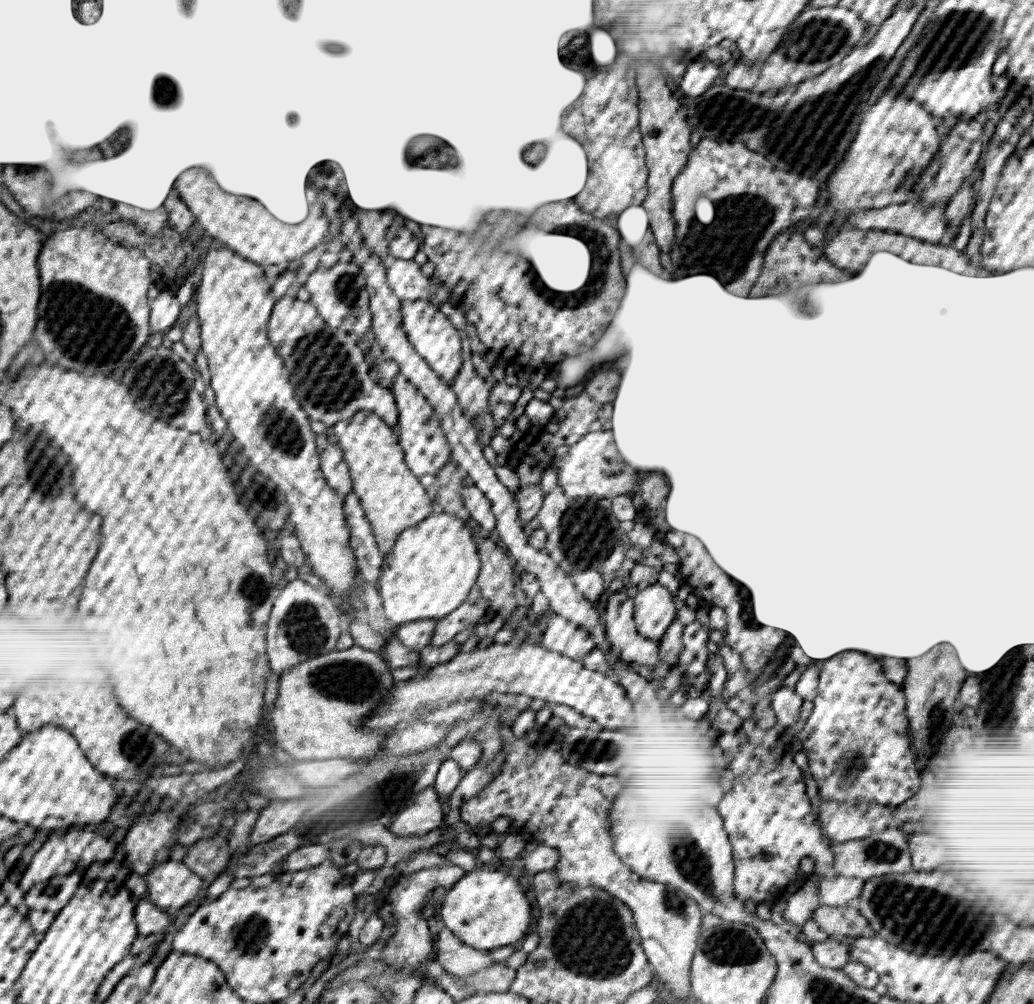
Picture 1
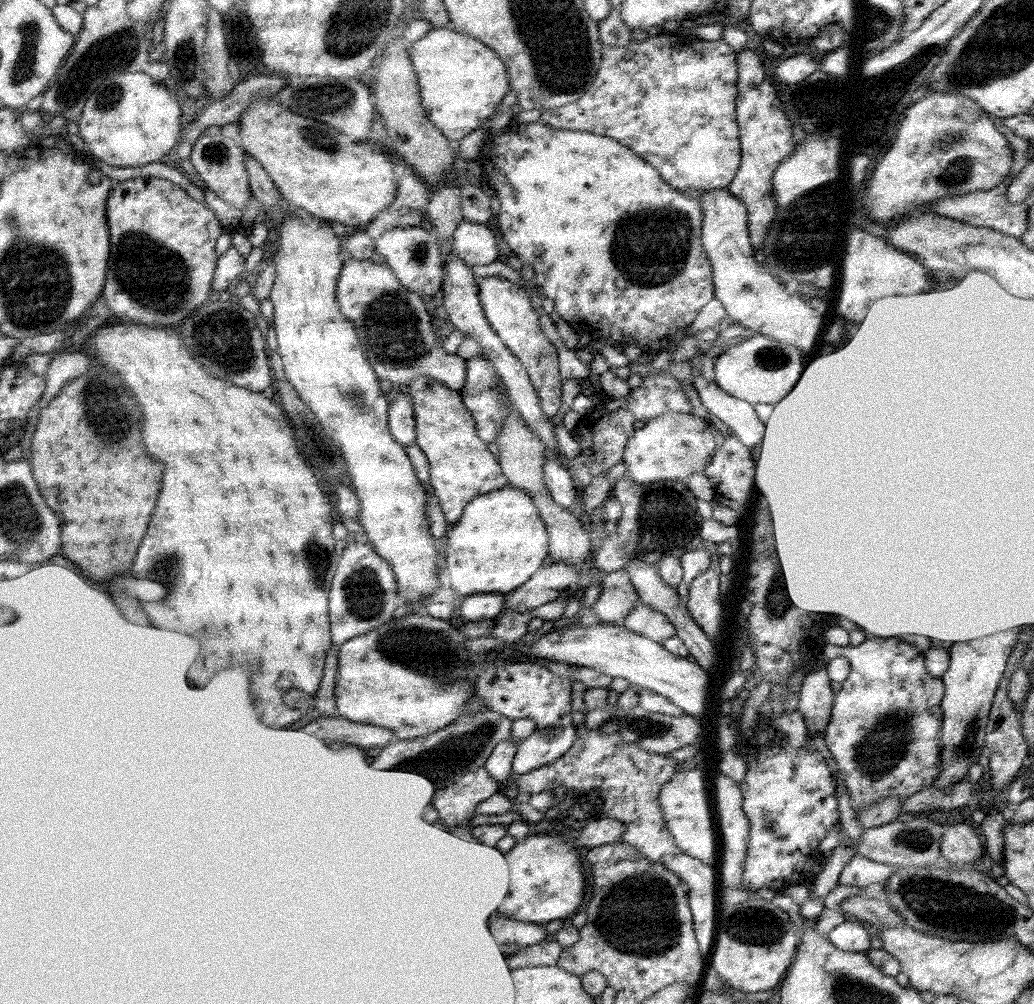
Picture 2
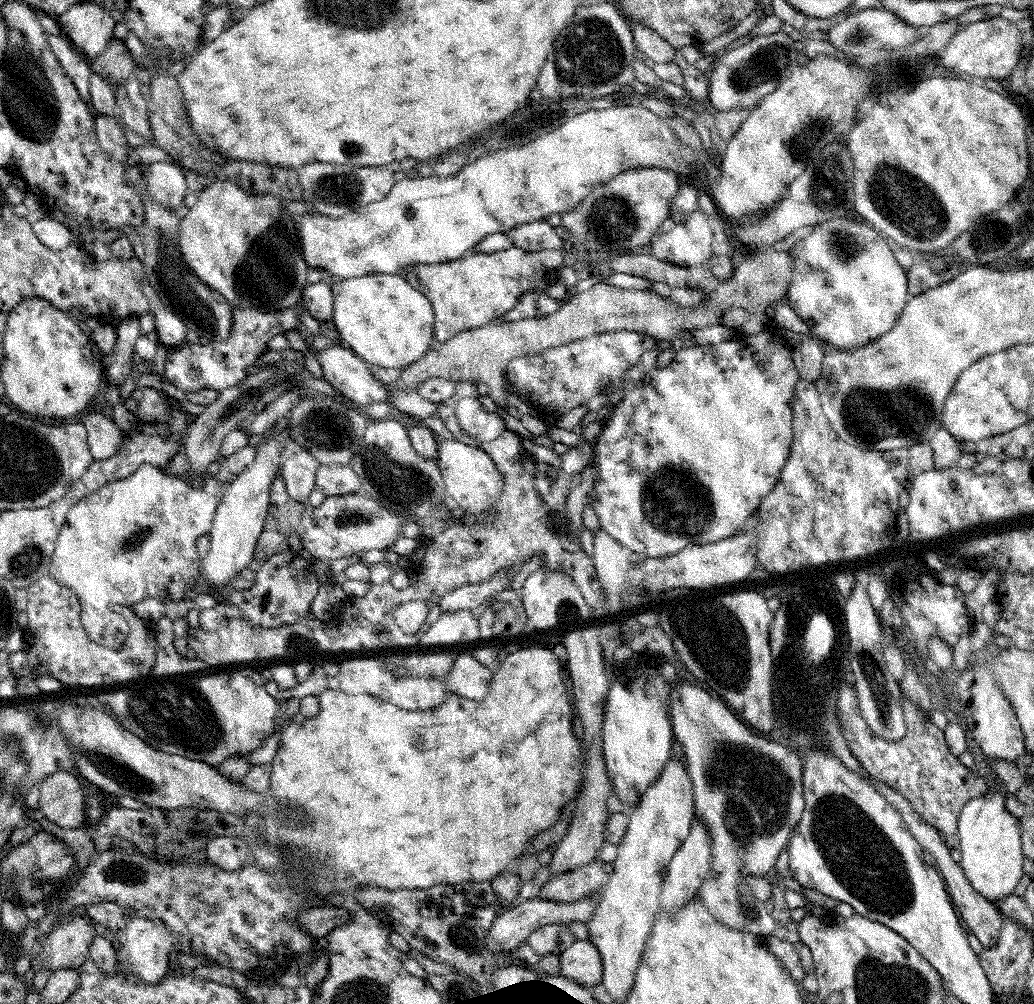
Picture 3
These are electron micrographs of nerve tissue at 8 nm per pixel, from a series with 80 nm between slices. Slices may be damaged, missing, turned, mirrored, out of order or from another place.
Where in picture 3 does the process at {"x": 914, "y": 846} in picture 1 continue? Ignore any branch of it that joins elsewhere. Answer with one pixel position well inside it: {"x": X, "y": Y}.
{"x": 60, "y": 799}

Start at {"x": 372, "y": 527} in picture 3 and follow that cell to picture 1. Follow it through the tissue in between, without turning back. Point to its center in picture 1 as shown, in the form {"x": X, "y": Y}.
{"x": 632, "y": 647}

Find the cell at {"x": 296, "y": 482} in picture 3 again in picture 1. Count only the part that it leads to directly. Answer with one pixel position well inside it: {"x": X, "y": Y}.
{"x": 561, "y": 635}

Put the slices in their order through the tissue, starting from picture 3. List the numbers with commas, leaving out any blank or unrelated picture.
3, 2, 1

